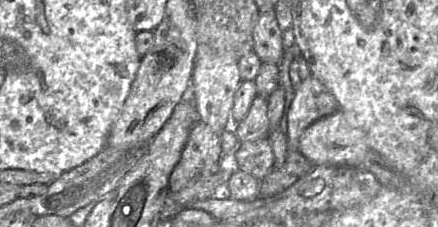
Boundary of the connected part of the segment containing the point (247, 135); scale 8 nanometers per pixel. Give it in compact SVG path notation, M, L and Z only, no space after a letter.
M257 95L254 98L246 117L242 121L234 123L234 133L237 136L238 140L240 141L239 146L243 142L254 141L269 136L270 123L267 116L267 109L268 109L267 98Z

